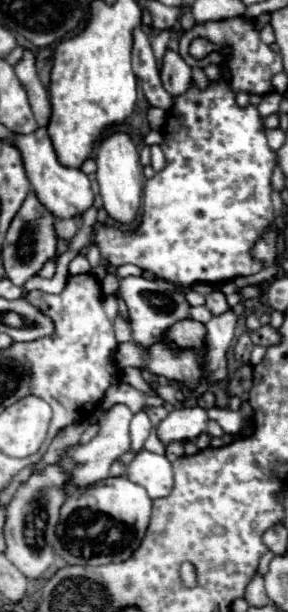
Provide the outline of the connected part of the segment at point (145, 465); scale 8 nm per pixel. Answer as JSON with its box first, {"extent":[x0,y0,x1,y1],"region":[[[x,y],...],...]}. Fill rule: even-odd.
{"extent":[128,450,174,500],"region":[[[140,450],[134,460],[128,464],[128,480],[134,484],[140,484],[146,488],[148,496],[152,500],[164,498],[172,492],[174,480],[172,480],[172,466],[166,456]]]}

